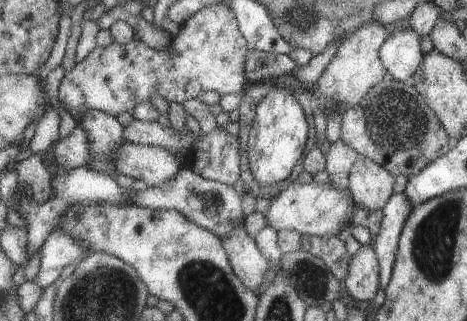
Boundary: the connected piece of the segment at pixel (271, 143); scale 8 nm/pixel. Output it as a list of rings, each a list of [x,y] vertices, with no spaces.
[[[284,88],[268,90],[256,108],[252,126],[249,130],[249,165],[254,178],[262,186],[276,186],[292,174],[294,166],[304,154],[308,140],[308,120],[296,98],[296,94]]]

